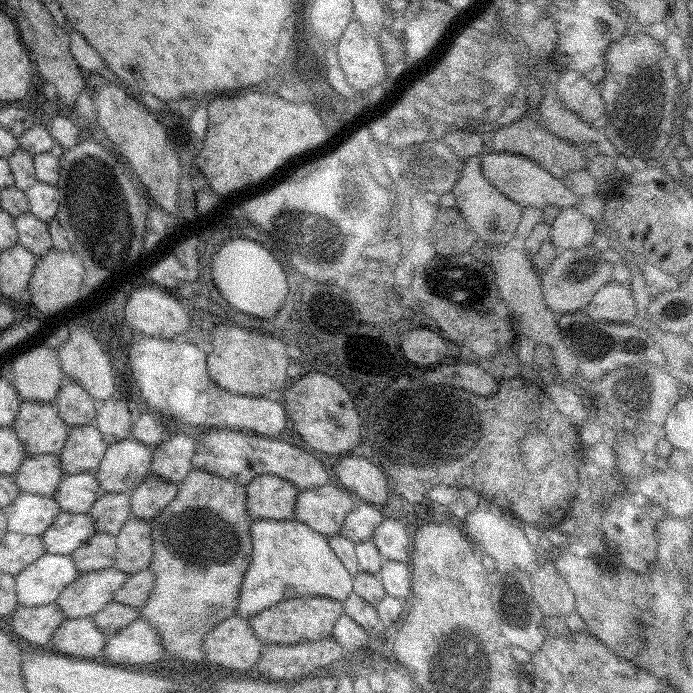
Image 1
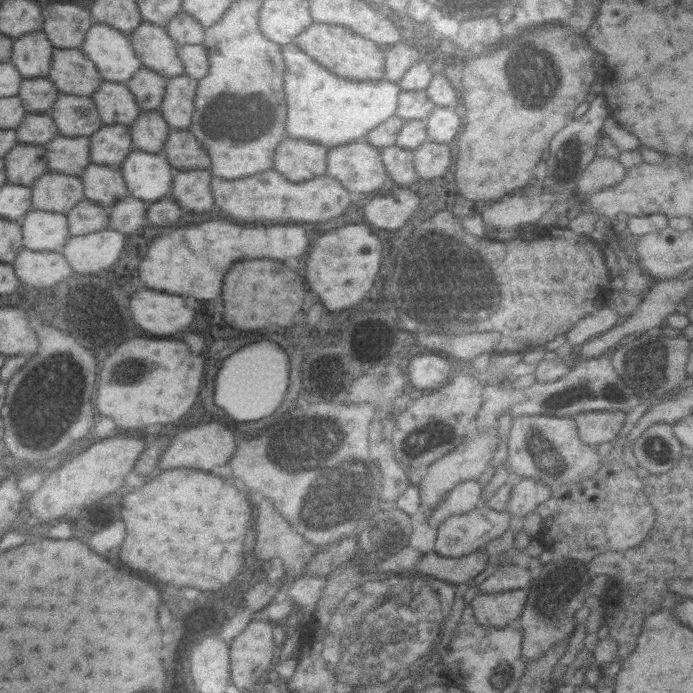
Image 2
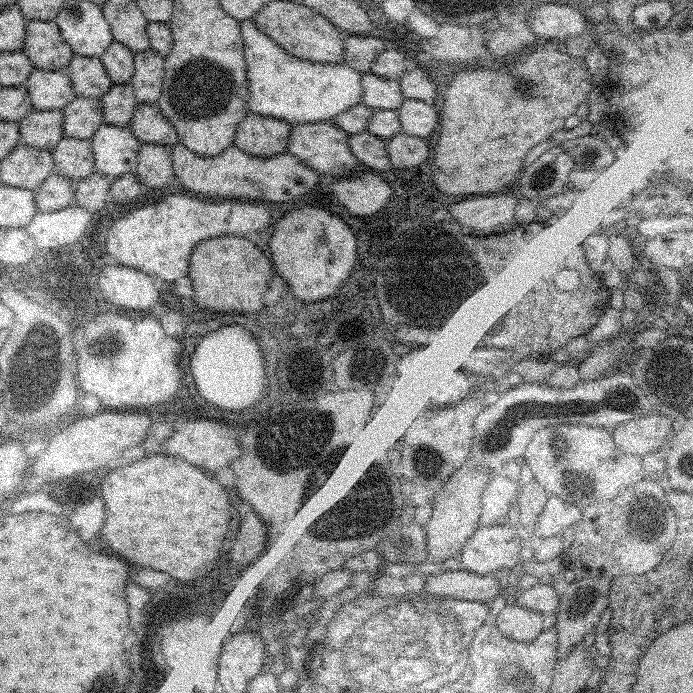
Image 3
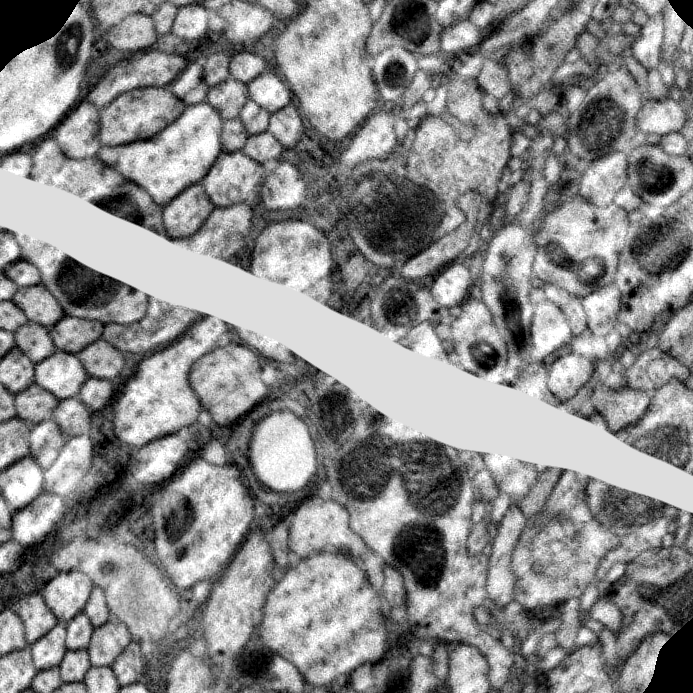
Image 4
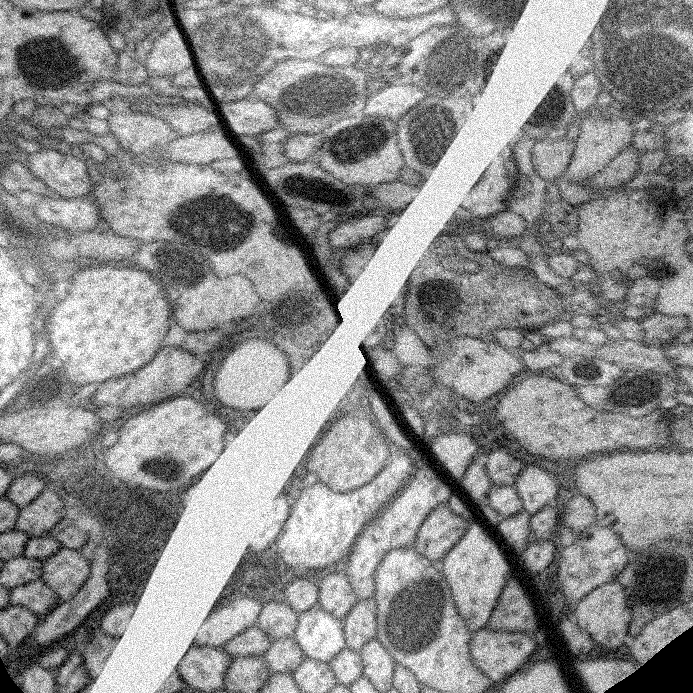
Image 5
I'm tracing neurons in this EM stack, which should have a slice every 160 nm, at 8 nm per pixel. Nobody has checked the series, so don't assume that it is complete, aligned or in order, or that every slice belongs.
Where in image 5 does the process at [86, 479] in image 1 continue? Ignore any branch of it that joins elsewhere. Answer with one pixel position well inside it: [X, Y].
[315, 678]

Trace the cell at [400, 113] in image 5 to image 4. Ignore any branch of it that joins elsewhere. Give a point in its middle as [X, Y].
[600, 310]

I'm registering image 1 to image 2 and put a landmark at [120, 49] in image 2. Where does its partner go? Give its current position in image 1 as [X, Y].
[44, 586]

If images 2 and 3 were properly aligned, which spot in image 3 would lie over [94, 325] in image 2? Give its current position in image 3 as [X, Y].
[74, 305]

